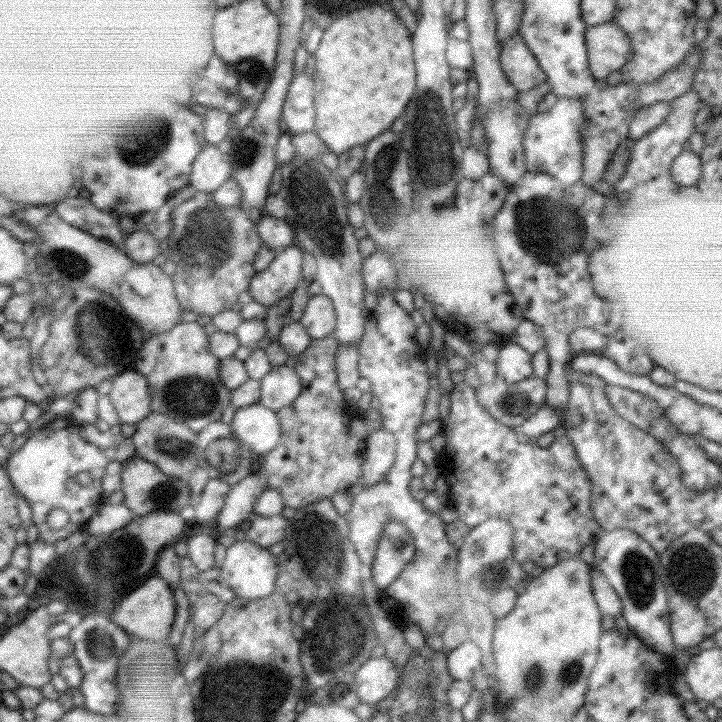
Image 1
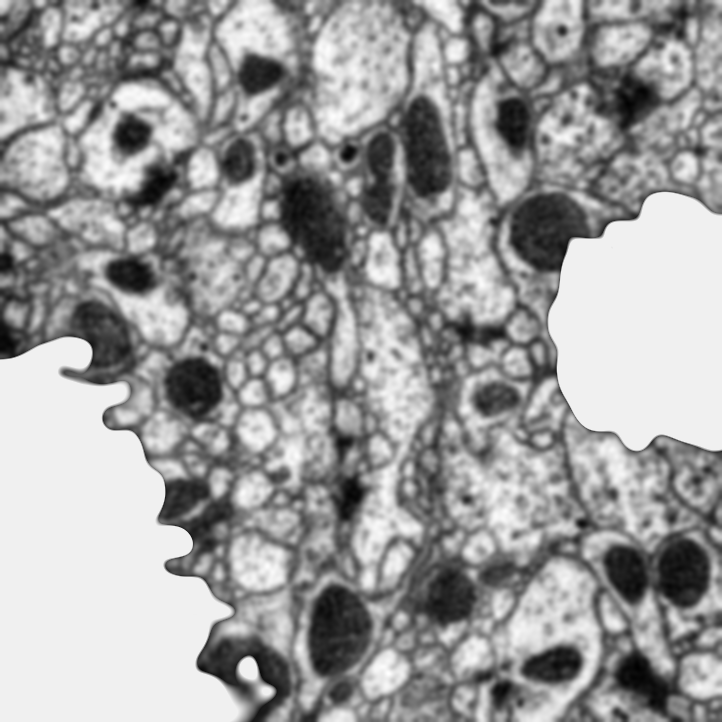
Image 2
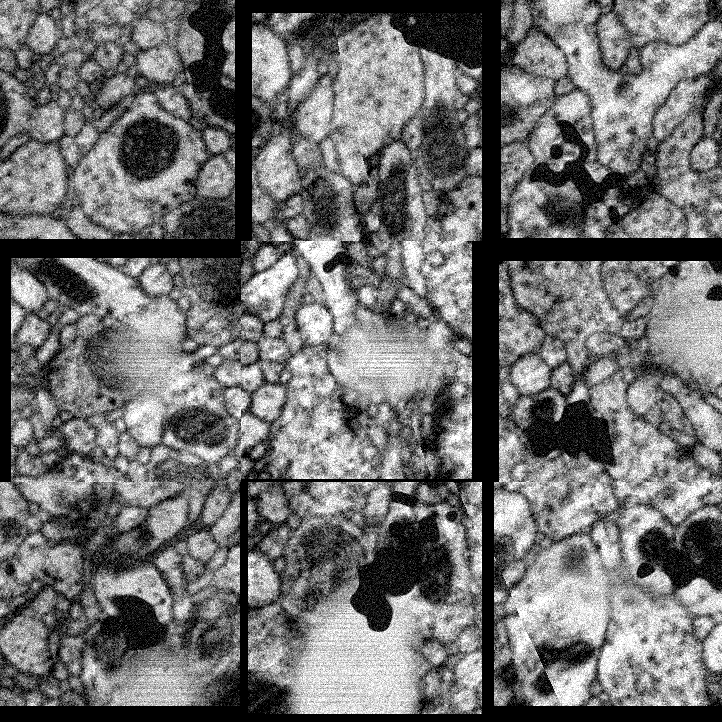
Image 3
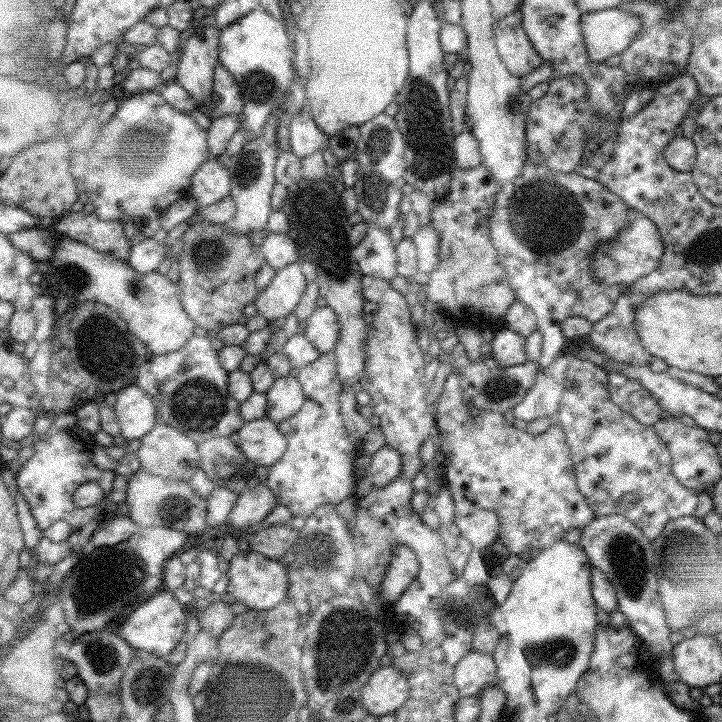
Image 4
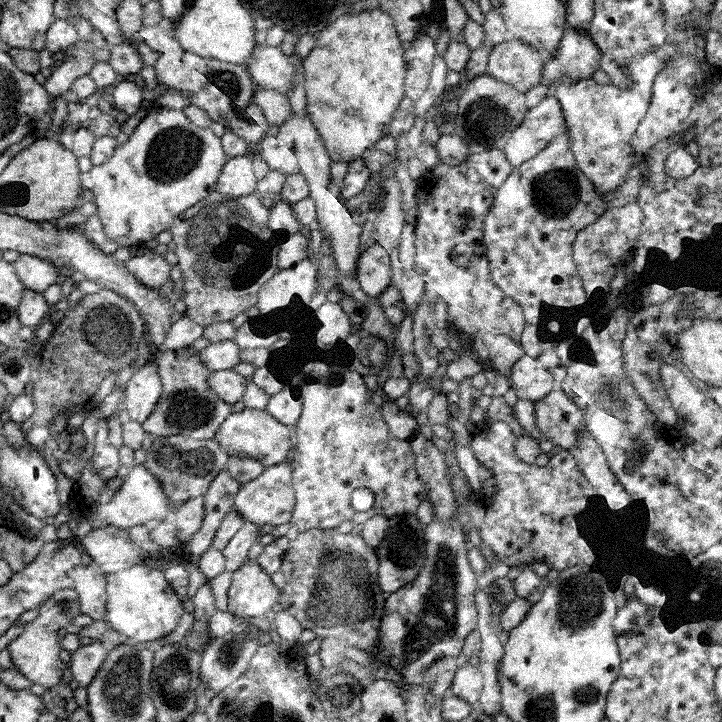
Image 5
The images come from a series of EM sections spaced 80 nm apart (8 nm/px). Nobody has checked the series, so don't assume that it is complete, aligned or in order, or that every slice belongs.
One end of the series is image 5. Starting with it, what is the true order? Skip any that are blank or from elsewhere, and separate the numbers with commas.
5, 3, 1, 4, 2

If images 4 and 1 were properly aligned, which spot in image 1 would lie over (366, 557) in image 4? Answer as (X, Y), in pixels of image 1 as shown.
(361, 543)

